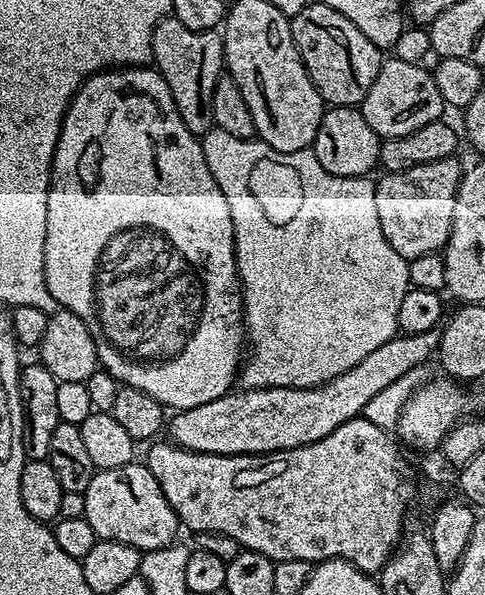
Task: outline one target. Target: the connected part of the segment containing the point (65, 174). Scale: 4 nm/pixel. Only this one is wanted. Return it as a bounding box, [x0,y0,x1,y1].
[43,66,245,410]

